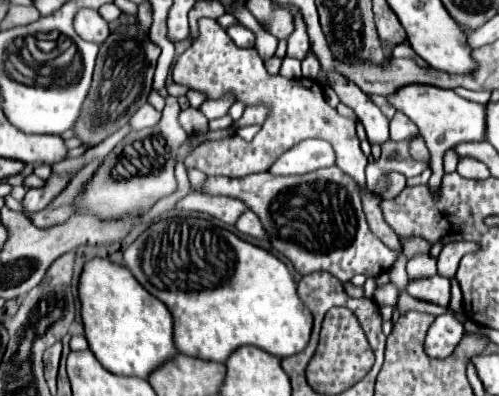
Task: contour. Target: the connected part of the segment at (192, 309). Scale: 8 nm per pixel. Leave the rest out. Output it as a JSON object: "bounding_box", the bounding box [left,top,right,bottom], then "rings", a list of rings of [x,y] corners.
{"bounding_box":[124,217,312,363],"rings":[[[172,217],[152,223],[126,251],[124,265],[138,283],[160,299],[174,319],[174,345],[180,353],[224,363],[228,355],[242,347],[254,345],[276,357],[300,353],[310,337],[312,315],[298,299],[296,283],[288,267],[272,253],[242,241],[228,229],[216,227],[202,217]]]}

